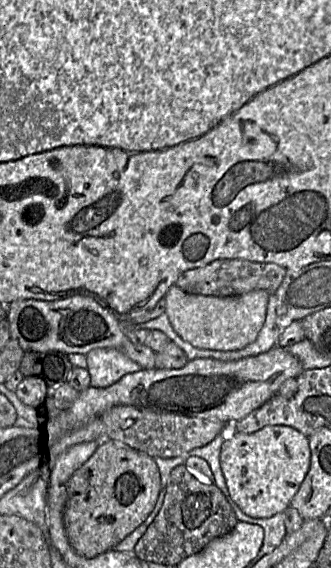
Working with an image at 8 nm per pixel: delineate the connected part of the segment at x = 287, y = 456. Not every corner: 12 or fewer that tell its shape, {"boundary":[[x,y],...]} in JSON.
{"boundary":[[284,425],[229,433],[220,466],[248,516],[283,513],[311,462]]}

